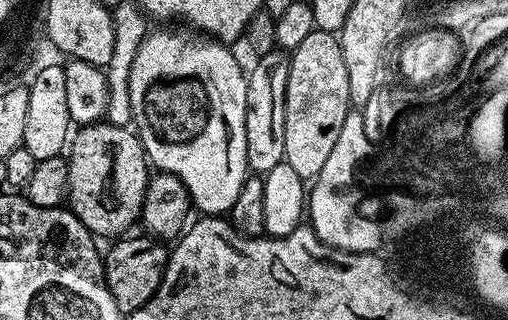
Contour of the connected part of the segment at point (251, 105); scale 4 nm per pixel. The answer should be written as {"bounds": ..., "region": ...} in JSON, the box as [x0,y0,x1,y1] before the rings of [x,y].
{"bounds":[246,49,289,173],"region":[[[277,49],[269,55],[261,55],[255,60],[256,68],[247,72],[246,89],[246,157],[253,172],[267,173],[284,162],[284,138],[286,137],[286,117],[284,102],[288,88],[289,56]]]}

